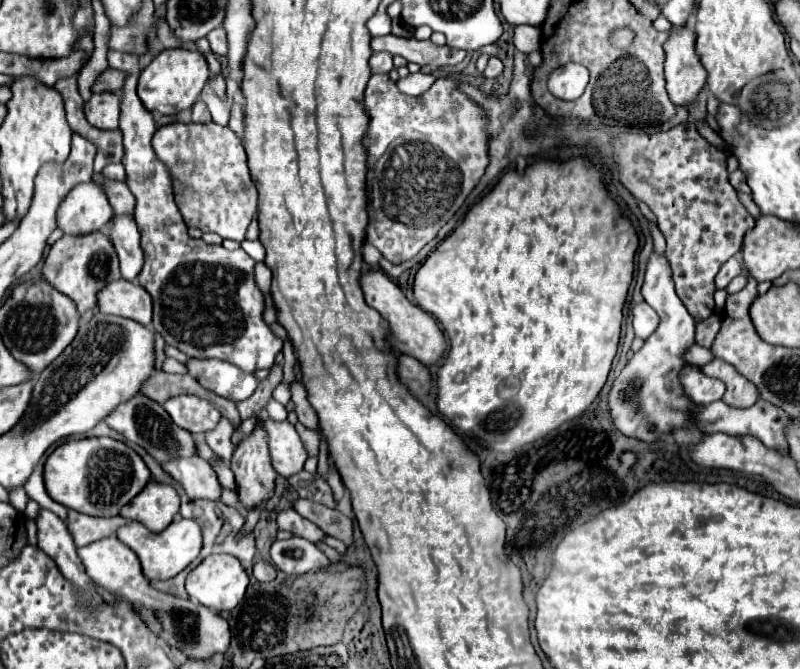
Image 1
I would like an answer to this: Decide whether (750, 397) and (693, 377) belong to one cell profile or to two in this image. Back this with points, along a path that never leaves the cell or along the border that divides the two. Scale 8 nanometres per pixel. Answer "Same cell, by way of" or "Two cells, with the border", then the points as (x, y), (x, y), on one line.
Two cells, with the border (701, 368), (702, 373), (704, 373), (704, 375), (719, 379), (720, 381), (722, 381), (722, 383), (724, 383), (725, 393), (722, 397), (722, 400)

